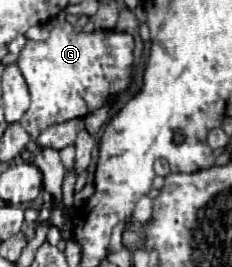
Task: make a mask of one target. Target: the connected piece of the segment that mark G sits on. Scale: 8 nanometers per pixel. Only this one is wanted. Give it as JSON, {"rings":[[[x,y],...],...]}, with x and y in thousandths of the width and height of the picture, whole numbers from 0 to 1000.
{"rings":[[[272,86],[220,116],[203,154],[116,154],[73,236],[134,348],[134,401],[91,446],[99,483],[159,521],[211,468],[366,438],[427,408],[461,378],[461,356],[513,356],[565,318],[565,243],[573,139],[556,124],[323,124],[306,86]]]}

